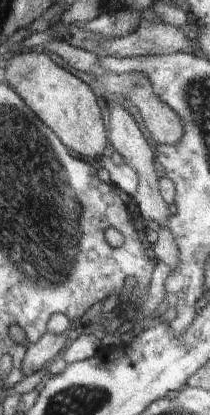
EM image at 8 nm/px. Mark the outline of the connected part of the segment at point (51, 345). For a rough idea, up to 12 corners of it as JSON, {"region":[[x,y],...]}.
{"region":[[46,331],[28,344],[22,380],[42,370],[64,349],[67,334]]}

